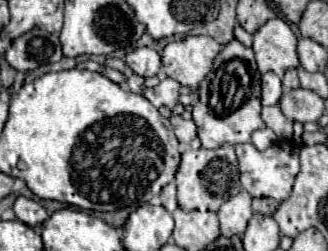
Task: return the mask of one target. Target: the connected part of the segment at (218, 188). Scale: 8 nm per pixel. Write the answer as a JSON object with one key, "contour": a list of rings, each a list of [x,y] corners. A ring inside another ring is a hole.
{"contour":[[[224,143],[218,149],[196,149],[182,153],[182,161],[176,171],[176,185],[178,185],[180,209],[218,211],[224,201],[228,201],[232,195],[236,195],[242,189],[234,147],[230,143]]]}

